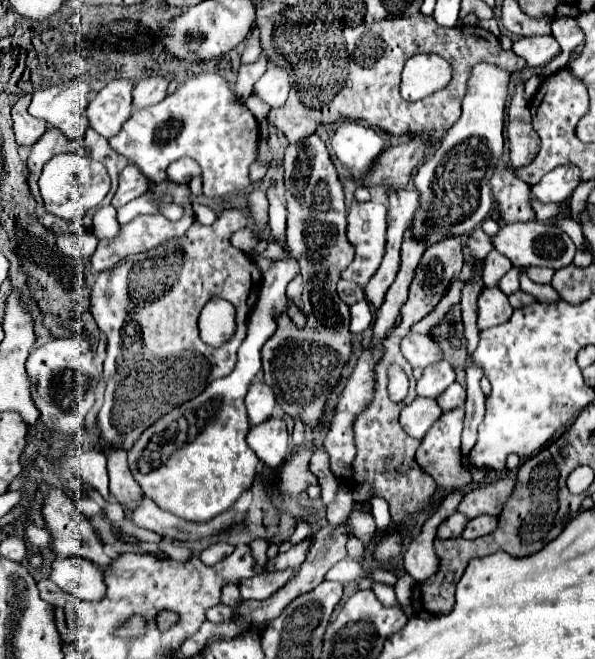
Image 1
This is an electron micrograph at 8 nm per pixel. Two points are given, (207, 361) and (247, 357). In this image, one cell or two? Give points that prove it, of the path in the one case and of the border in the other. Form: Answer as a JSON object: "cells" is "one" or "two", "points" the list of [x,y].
{"cells":"two","points":[[194,399],[211,382],[230,375],[234,370],[237,363],[238,349],[247,335],[247,318],[249,318]]}

